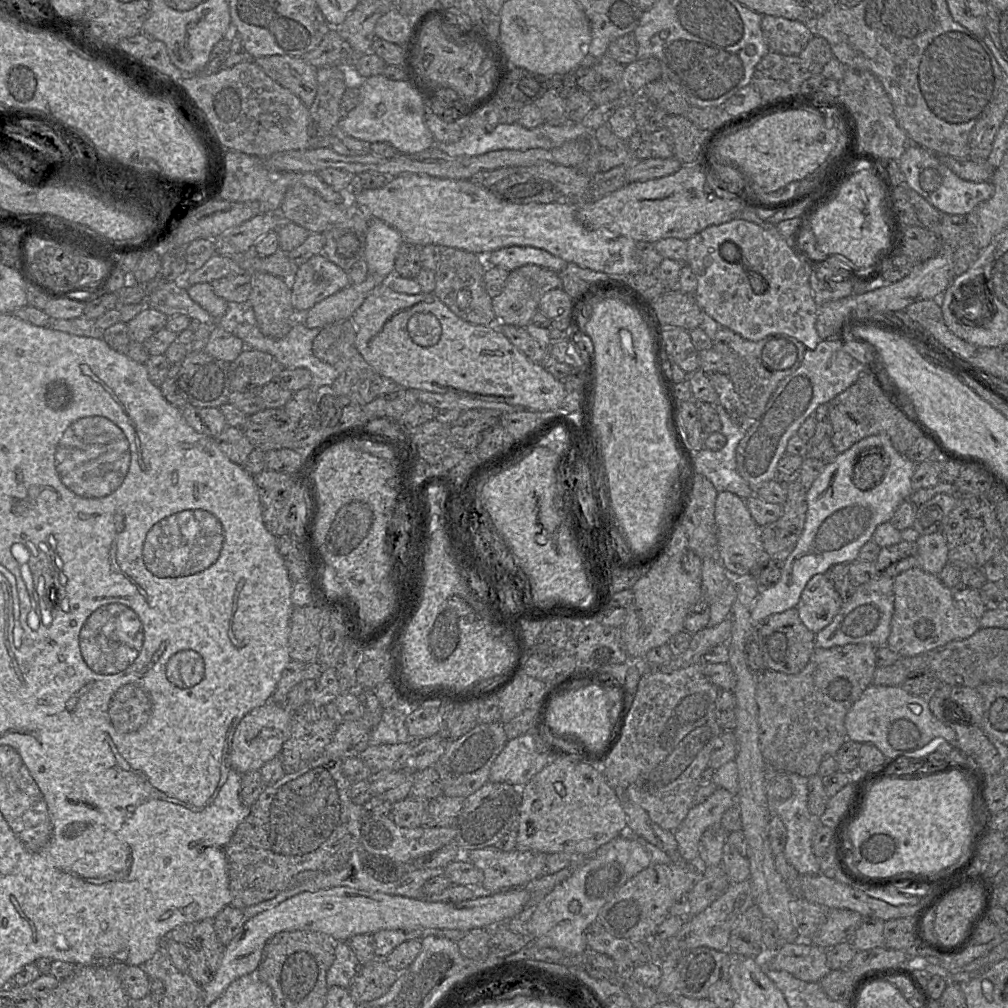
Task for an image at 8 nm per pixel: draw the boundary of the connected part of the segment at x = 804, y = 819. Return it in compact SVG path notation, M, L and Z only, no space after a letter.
M795 773L786 774L793 786L793 793L787 800L773 805L773 814L781 818L787 830L787 840L782 854L799 875L817 875L820 873L819 858L812 851L812 839L819 825L819 817L814 817L808 808L808 778Z

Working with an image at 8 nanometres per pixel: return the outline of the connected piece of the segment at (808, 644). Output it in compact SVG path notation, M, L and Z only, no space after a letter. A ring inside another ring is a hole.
M796 608L771 614L755 623L755 634L758 637L766 669L785 674L797 674L803 670L816 648L816 633L805 626Z

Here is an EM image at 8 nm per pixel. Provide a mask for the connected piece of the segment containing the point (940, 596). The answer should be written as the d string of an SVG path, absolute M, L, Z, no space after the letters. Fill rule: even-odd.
M918 566L893 578L893 593L894 610L886 645L900 657L925 654L951 641L966 639L980 629L979 619L954 599L951 588L946 587L938 575Z

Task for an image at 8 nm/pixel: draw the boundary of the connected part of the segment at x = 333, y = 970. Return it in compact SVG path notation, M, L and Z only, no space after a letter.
M335 942L335 959L326 974L327 986L339 986L347 989L360 967L348 942Z

